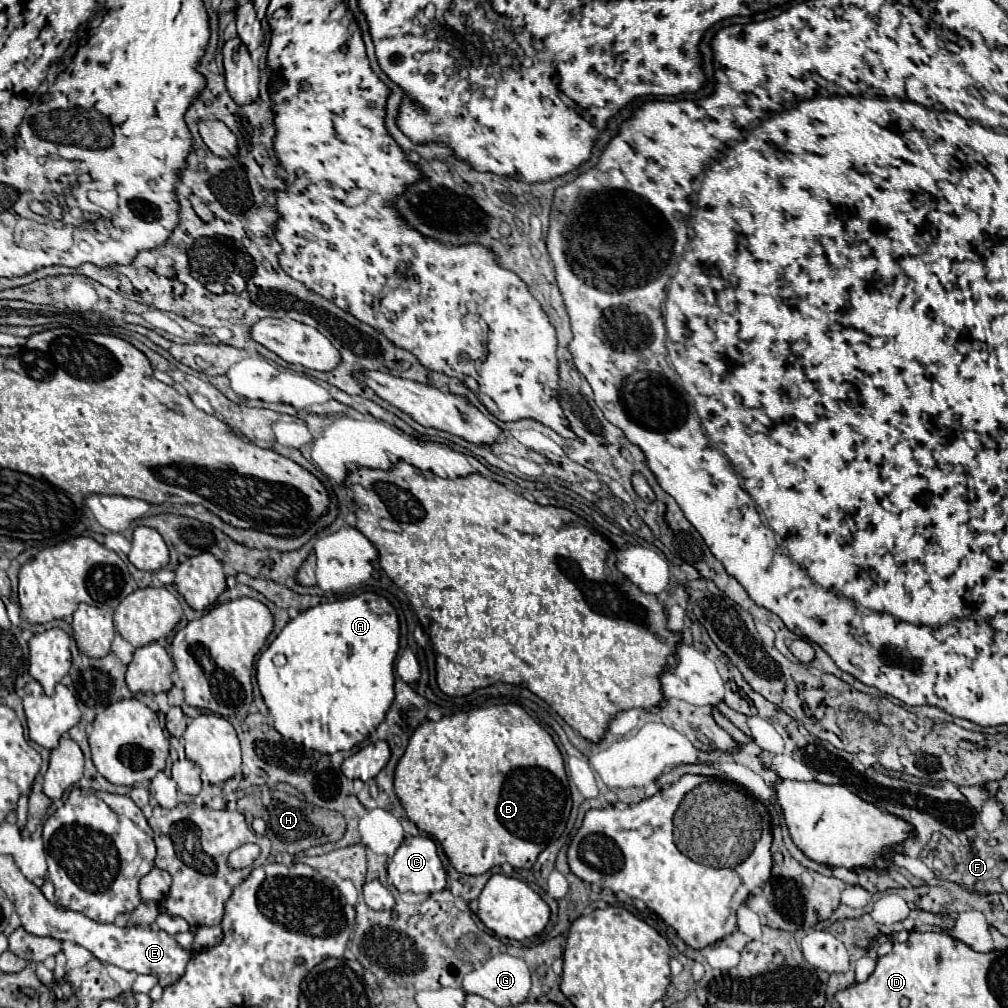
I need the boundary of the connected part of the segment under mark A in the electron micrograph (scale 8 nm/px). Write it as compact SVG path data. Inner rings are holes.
M364 592L364 594L358 594L358 596L350 596L350 598L342 598L342 600L336 600L336 602L320 604L316 608L300 612L298 618L290 620L284 626L284 630L276 636L276 640L260 654L258 666L256 666L256 680L258 680L258 686L260 686L262 698L268 706L268 710L270 710L270 716L274 718L274 728L284 738L288 738L296 744L302 744L306 748L324 752L324 754L334 754L334 752L340 752L340 750L354 748L356 744L360 744L364 738L368 738L378 728L378 724L384 720L384 716L386 716L386 712L388 712L388 708L394 700L394 660L396 660L396 654L398 654L398 616L396 616L392 604L384 596L378 596L374 592ZM276 654L286 656L284 666L274 666L272 658Z

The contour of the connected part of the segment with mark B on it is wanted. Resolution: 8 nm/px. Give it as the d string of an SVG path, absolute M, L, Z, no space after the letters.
M498 704L498 706L486 706L486 708L476 708L476 710L468 710L468 712L458 712L458 714L450 714L444 716L440 722L432 722L426 720L424 724L420 724L414 734L408 740L406 752L404 756L398 760L396 764L396 772L394 772L394 792L400 800L400 804L404 806L408 818L418 826L418 830L434 836L444 854L448 856L450 864L460 872L460 874L484 874L494 866L500 866L504 862L512 864L514 868L532 868L538 854L554 840L560 838L560 834L564 832L566 826L566 818L570 814L572 808L572 800L570 800L570 788L568 788L568 778L564 772L564 762L562 762L562 754L558 750L558 746L554 744L552 736L538 724L534 722L534 718L520 708L518 704Z

